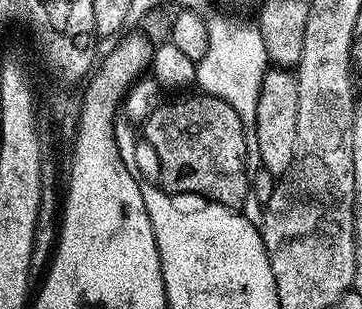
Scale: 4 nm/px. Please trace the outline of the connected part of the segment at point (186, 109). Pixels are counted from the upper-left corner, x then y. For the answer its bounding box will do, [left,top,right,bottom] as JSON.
[142,93,247,208]

